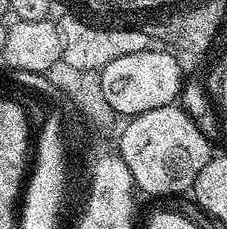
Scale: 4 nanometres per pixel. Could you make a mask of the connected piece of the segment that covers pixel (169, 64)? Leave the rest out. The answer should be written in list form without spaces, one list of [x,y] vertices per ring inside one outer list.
[[[150,47],[123,55],[123,59],[115,59],[115,63],[107,63],[107,67],[100,70],[100,75],[103,96],[112,112],[122,113],[122,118],[128,119],[138,117],[143,111],[155,111],[155,107],[174,104],[181,95],[183,74],[180,63],[172,55],[164,48]]]

